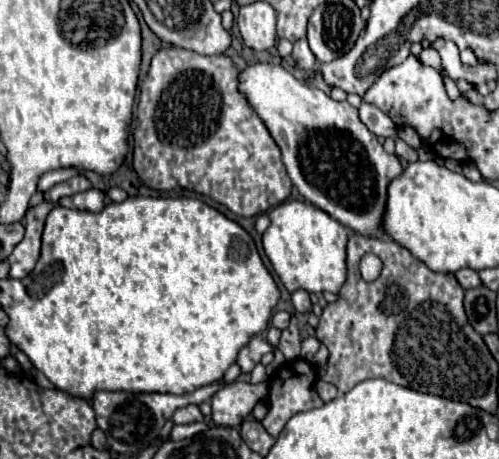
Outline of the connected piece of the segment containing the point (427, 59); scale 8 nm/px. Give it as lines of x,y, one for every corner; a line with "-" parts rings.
426,48
426,50
422,50
422,54
420,54
418,58
422,60
422,64
440,70
440,56
438,56
438,52
436,52
434,48

